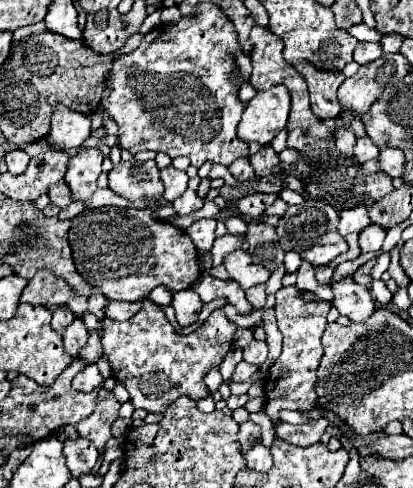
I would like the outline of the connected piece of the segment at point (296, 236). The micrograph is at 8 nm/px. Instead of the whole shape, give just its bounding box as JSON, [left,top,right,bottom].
[276,200,348,266]

